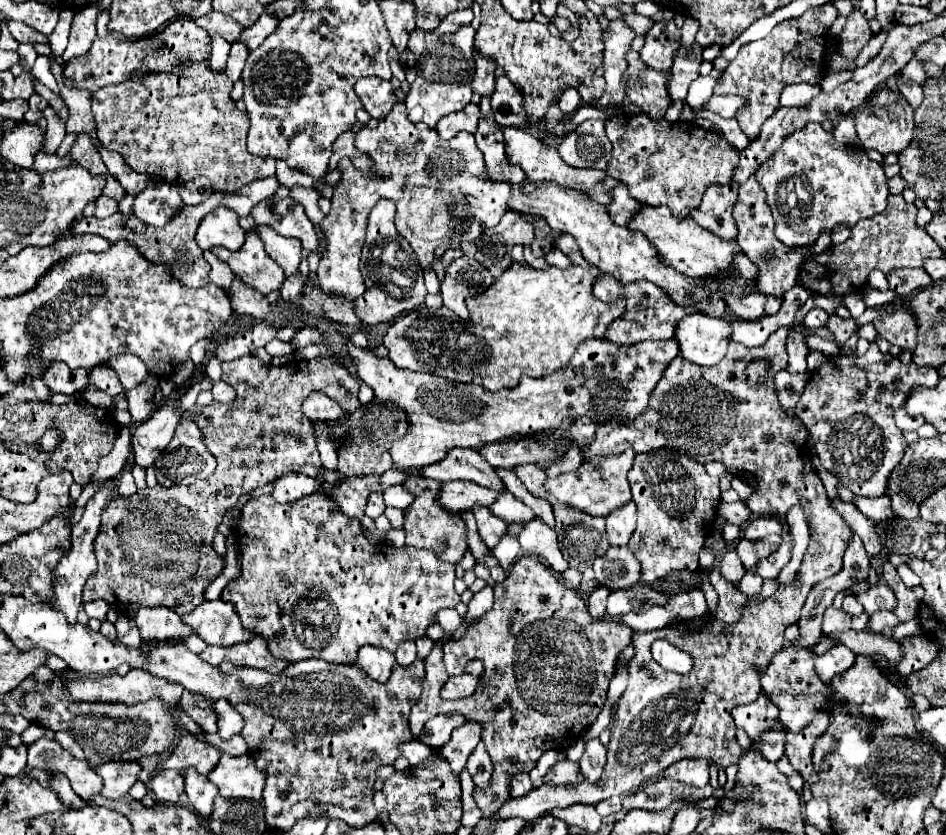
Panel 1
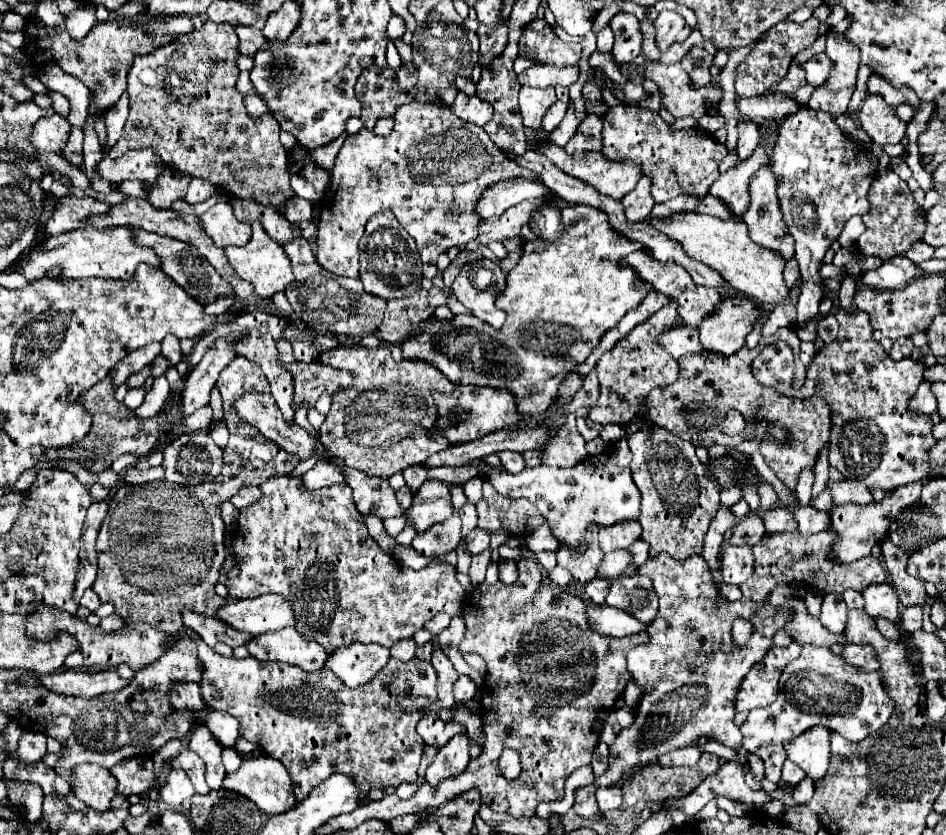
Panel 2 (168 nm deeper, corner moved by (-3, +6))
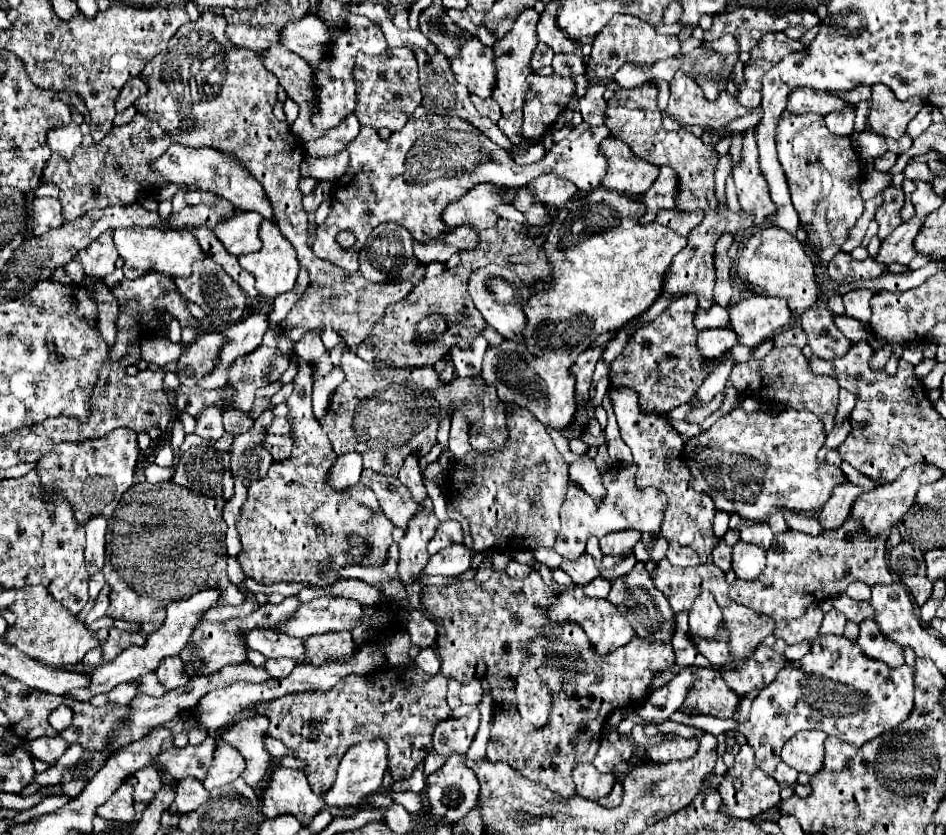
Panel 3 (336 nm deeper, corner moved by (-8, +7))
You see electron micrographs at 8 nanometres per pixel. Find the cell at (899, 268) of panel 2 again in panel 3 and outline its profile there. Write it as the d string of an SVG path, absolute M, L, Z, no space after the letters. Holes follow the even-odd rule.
M840 251L836 257L828 263L828 275L836 283L854 283L854 281L864 281L864 279L876 279L884 273L888 273L886 265L866 259L866 261L854 261L848 253Z

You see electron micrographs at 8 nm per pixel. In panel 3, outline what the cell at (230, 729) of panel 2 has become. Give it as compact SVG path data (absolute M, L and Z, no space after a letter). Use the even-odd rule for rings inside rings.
M254 715L254 717L242 717L232 727L222 729L220 733L220 737L226 743L230 743L234 749L238 749L240 755L244 757L246 769L242 773L242 779L250 787L256 787L258 783L262 783L262 779L268 777L270 773L272 757L264 747L266 727L268 727L266 717Z

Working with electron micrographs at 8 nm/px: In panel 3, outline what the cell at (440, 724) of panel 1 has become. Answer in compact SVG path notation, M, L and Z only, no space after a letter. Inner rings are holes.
M474 709L460 719L444 719L434 727L434 751L448 757L450 753L466 753L480 725L480 711Z

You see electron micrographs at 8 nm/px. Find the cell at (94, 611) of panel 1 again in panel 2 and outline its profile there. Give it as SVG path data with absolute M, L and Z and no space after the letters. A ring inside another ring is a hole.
M92 587L88 588L84 592L80 600L80 605L87 607L91 612L94 612L95 610L97 610L97 608L99 608L101 604L102 602L99 596L95 592L95 590L93 590Z

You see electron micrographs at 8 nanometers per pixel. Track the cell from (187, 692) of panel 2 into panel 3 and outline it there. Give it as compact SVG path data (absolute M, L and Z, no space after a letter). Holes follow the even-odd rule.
M168 657L162 659L158 669L156 669L156 677L162 681L162 685L170 691L176 687L182 687L190 681L190 677L184 673L184 663L178 657Z

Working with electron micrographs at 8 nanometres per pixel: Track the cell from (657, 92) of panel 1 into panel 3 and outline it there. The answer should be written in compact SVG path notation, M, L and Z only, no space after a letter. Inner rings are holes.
M676 71L676 77L670 81L670 91L666 113L678 117L684 125L724 129L732 119L748 113L748 109L726 91L720 91L716 101L708 101L698 83L684 71Z

